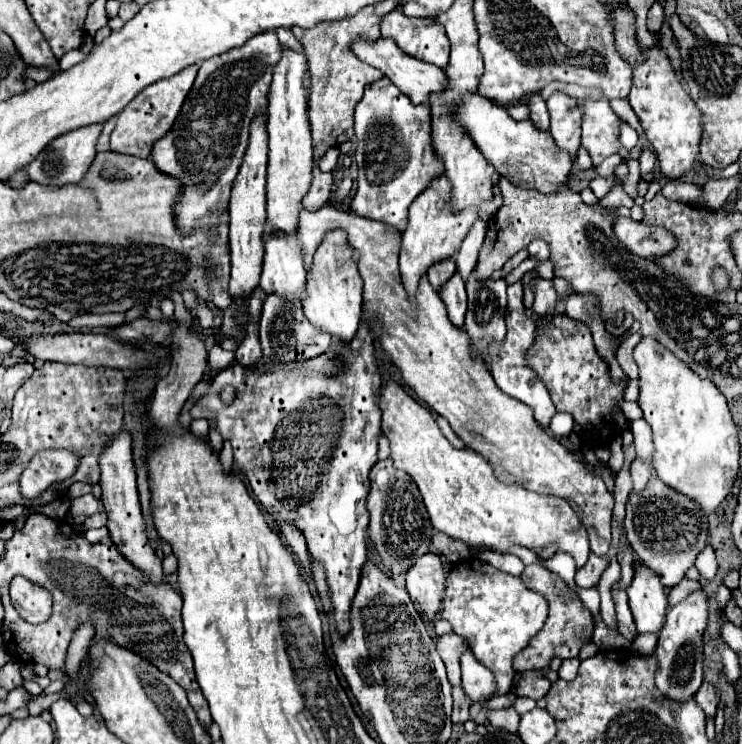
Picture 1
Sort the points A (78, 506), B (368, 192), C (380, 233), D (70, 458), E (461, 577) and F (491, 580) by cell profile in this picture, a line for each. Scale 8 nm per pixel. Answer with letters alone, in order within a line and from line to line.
A
B
C
D
E F

